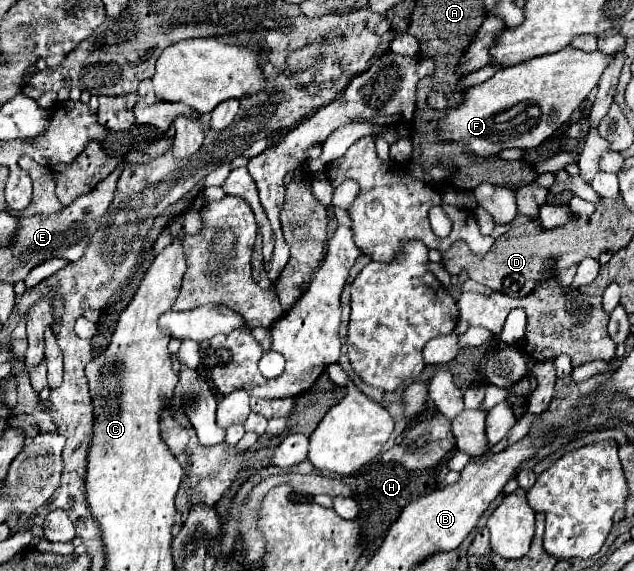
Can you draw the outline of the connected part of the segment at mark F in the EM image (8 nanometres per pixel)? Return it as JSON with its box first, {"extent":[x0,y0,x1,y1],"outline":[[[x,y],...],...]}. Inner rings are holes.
{"extent":[439,47,613,157],"outline":[[[565,47],[557,53],[501,69],[485,83],[467,89],[461,105],[439,119],[439,137],[441,141],[463,143],[477,157],[499,155],[511,147],[533,149],[549,139],[587,99],[611,59],[613,55],[603,55],[601,51],[585,53]],[[505,111],[509,111],[509,117],[499,117]]]}

